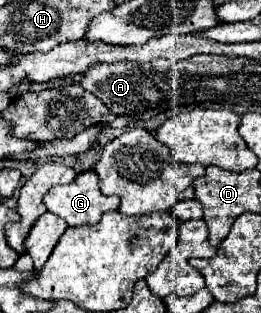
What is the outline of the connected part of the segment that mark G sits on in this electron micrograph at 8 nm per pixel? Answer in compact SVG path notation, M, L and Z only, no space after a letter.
M88 170L74 178L66 186L54 186L52 192L44 198L44 204L50 212L64 218L68 226L94 224L108 210L118 210L120 198L104 196L100 192L98 176Z

